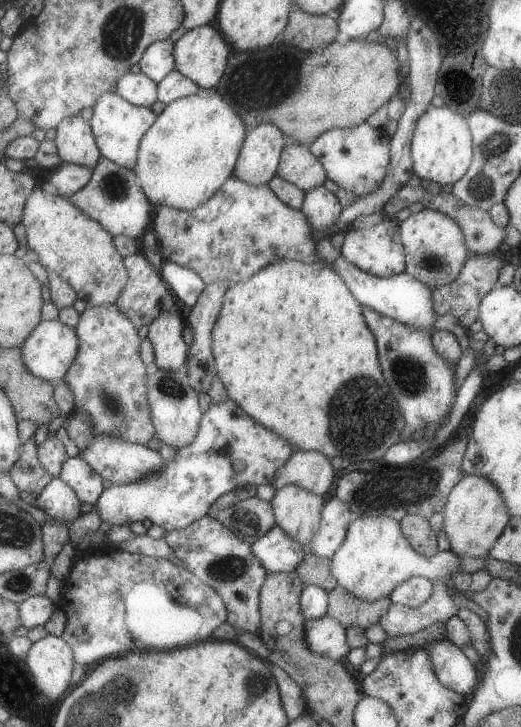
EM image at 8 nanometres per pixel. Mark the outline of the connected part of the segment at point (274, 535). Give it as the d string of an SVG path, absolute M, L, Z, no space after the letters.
M277 524L253 542L252 552L269 573L289 573L297 570L306 552Z

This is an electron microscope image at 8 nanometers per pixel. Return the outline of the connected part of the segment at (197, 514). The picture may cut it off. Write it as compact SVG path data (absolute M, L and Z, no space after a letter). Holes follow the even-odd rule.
M227 398L224 402L212 403L202 415L195 439L176 451L176 460L165 462L159 473L127 485L112 485L104 489L95 504L101 522L129 527L134 522L143 522L158 524L165 531L182 530L191 522L210 514L213 502L220 495L246 484L256 487L271 484L276 471L287 462L294 448L289 441L256 422ZM234 460L244 461L245 470L234 470Z

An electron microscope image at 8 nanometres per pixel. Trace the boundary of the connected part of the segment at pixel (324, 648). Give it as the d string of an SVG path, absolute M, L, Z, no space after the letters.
M330 615L308 619L304 626L305 643L317 655L340 661L350 652L347 630Z

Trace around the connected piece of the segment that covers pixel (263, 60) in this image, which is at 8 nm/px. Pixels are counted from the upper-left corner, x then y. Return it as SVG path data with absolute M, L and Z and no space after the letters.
M364 38L350 39L344 45L334 41L320 52L312 53L288 46L281 40L271 46L272 48L260 52L233 50L228 57L224 76L220 77L220 82L216 86L217 92L239 113L247 129L251 130L262 123L272 123L283 132L289 142L307 147L327 130L352 128L362 124L382 105L387 105L392 97L397 96L400 83L403 81L399 72L402 64L398 62L396 51L390 51L383 44L383 40L378 43L367 43Z

